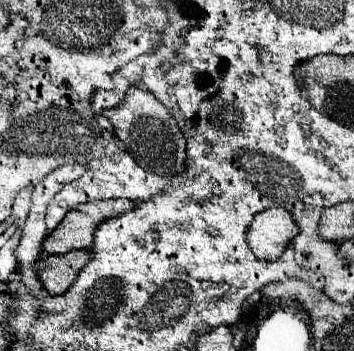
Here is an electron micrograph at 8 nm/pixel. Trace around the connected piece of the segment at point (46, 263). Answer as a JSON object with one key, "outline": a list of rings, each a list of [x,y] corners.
{"outline":[[[72,250],[62,256],[42,256],[34,262],[34,272],[46,292],[50,296],[64,294],[72,282],[76,280],[78,272],[90,260],[90,252],[86,250]]]}

